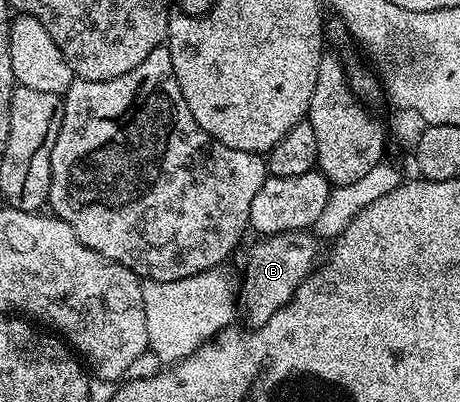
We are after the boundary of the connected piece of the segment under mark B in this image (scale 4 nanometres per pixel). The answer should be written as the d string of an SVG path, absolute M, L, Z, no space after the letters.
M311 230L307 231L284 231L281 235L270 235L264 238L261 238L259 241L260 243L256 243L253 245L252 248L248 251L248 260L244 263L244 295L242 291L242 315L245 315L246 318L249 319L251 326L253 328L258 328L262 324L264 324L266 321L270 321L270 317L274 317L274 313L278 309L282 309L285 305L285 303L288 303L290 300L292 300L292 294L296 292L298 289L298 285L304 280L307 275L311 275L313 271L316 270L318 264L321 262L322 259L322 251L320 255L320 244L321 240L317 238L315 234Z

